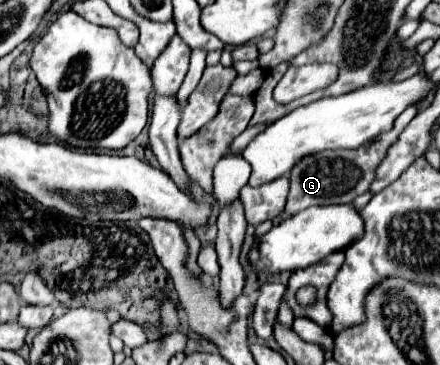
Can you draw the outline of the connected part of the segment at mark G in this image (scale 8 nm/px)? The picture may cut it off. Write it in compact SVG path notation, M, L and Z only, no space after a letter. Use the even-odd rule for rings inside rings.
M409 106L405 112L401 112L393 124L393 130L389 134L381 134L381 138L375 138L373 142L365 142L365 146L359 146L357 150L325 150L319 154L311 154L303 158L289 174L291 178L291 190L289 200L285 206L285 214L293 216L309 206L329 206L329 204L349 204L359 194L369 190L369 184L375 178L377 164L385 158L387 148L399 138L399 134L405 130L405 126L417 116L417 106Z

